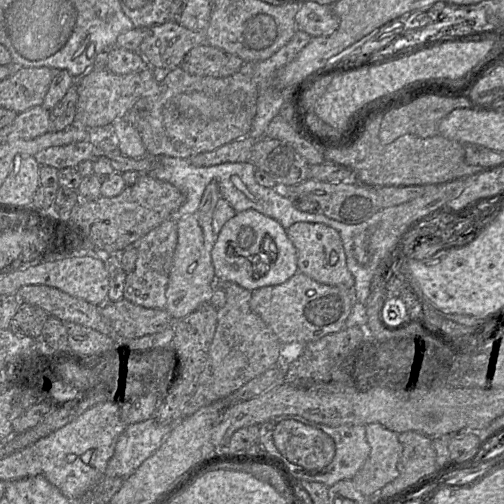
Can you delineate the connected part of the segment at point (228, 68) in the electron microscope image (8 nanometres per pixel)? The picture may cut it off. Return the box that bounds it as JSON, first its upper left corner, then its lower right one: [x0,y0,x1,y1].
[180,43,244,77]

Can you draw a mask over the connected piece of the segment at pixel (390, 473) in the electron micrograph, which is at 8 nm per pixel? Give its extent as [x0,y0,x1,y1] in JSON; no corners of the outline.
[352,423,403,497]

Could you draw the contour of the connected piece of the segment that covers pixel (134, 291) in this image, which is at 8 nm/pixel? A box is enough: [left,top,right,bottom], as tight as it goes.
[124,218,177,308]

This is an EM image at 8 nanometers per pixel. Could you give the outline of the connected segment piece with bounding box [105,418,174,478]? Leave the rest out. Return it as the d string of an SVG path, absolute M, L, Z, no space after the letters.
M154 418L127 425L116 443L105 477L128 478L162 446L173 426L161 425Z

